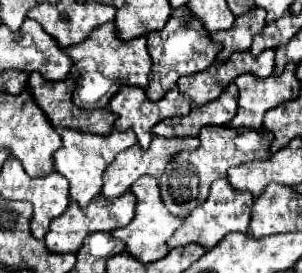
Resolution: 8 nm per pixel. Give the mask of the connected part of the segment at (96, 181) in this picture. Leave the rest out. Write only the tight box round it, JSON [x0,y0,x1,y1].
[53,128,137,208]

